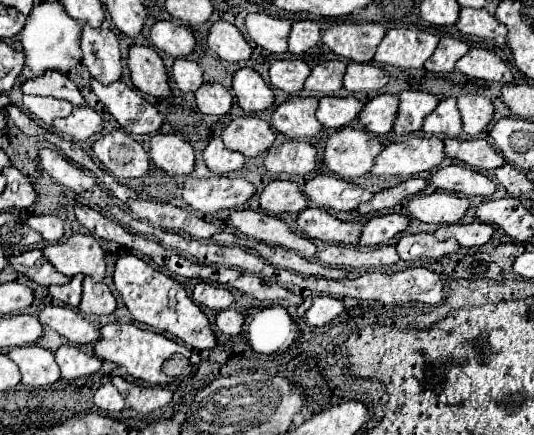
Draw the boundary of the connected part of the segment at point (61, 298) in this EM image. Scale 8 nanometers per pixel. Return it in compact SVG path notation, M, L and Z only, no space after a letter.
M73 276L69 280L69 284L65 284L65 286L49 286L51 298L75 308L81 300L81 280L83 280L83 276Z

